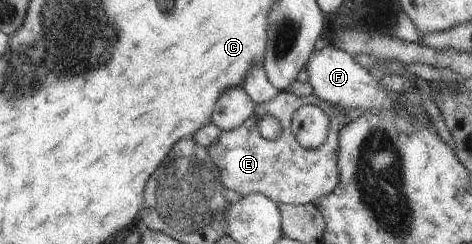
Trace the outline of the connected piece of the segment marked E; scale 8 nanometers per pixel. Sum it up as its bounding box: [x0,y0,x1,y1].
[208,91,346,205]

